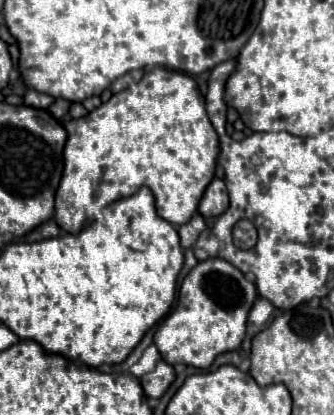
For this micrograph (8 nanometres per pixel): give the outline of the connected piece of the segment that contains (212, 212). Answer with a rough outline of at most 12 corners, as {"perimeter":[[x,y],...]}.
{"perimeter":[[215,178],[203,200],[201,216],[221,216],[229,206],[225,182]]}

